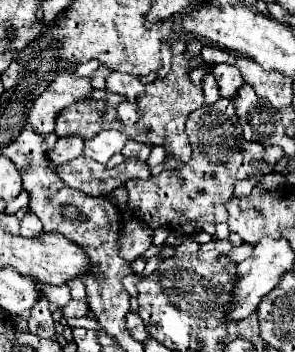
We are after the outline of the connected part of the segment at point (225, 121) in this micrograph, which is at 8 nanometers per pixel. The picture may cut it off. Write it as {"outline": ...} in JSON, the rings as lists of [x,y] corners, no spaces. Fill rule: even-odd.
{"outline":[[[219,99],[211,107],[203,105],[193,111],[187,119],[187,137],[193,147],[191,161],[173,171],[163,171],[147,181],[129,179],[127,205],[135,215],[141,215],[151,227],[171,225],[183,235],[199,233],[205,223],[227,221],[227,201],[233,199],[235,181],[251,179],[255,175],[257,163],[263,161],[265,147],[243,139],[241,123],[231,101]],[[219,149],[219,151],[217,151]]]}

